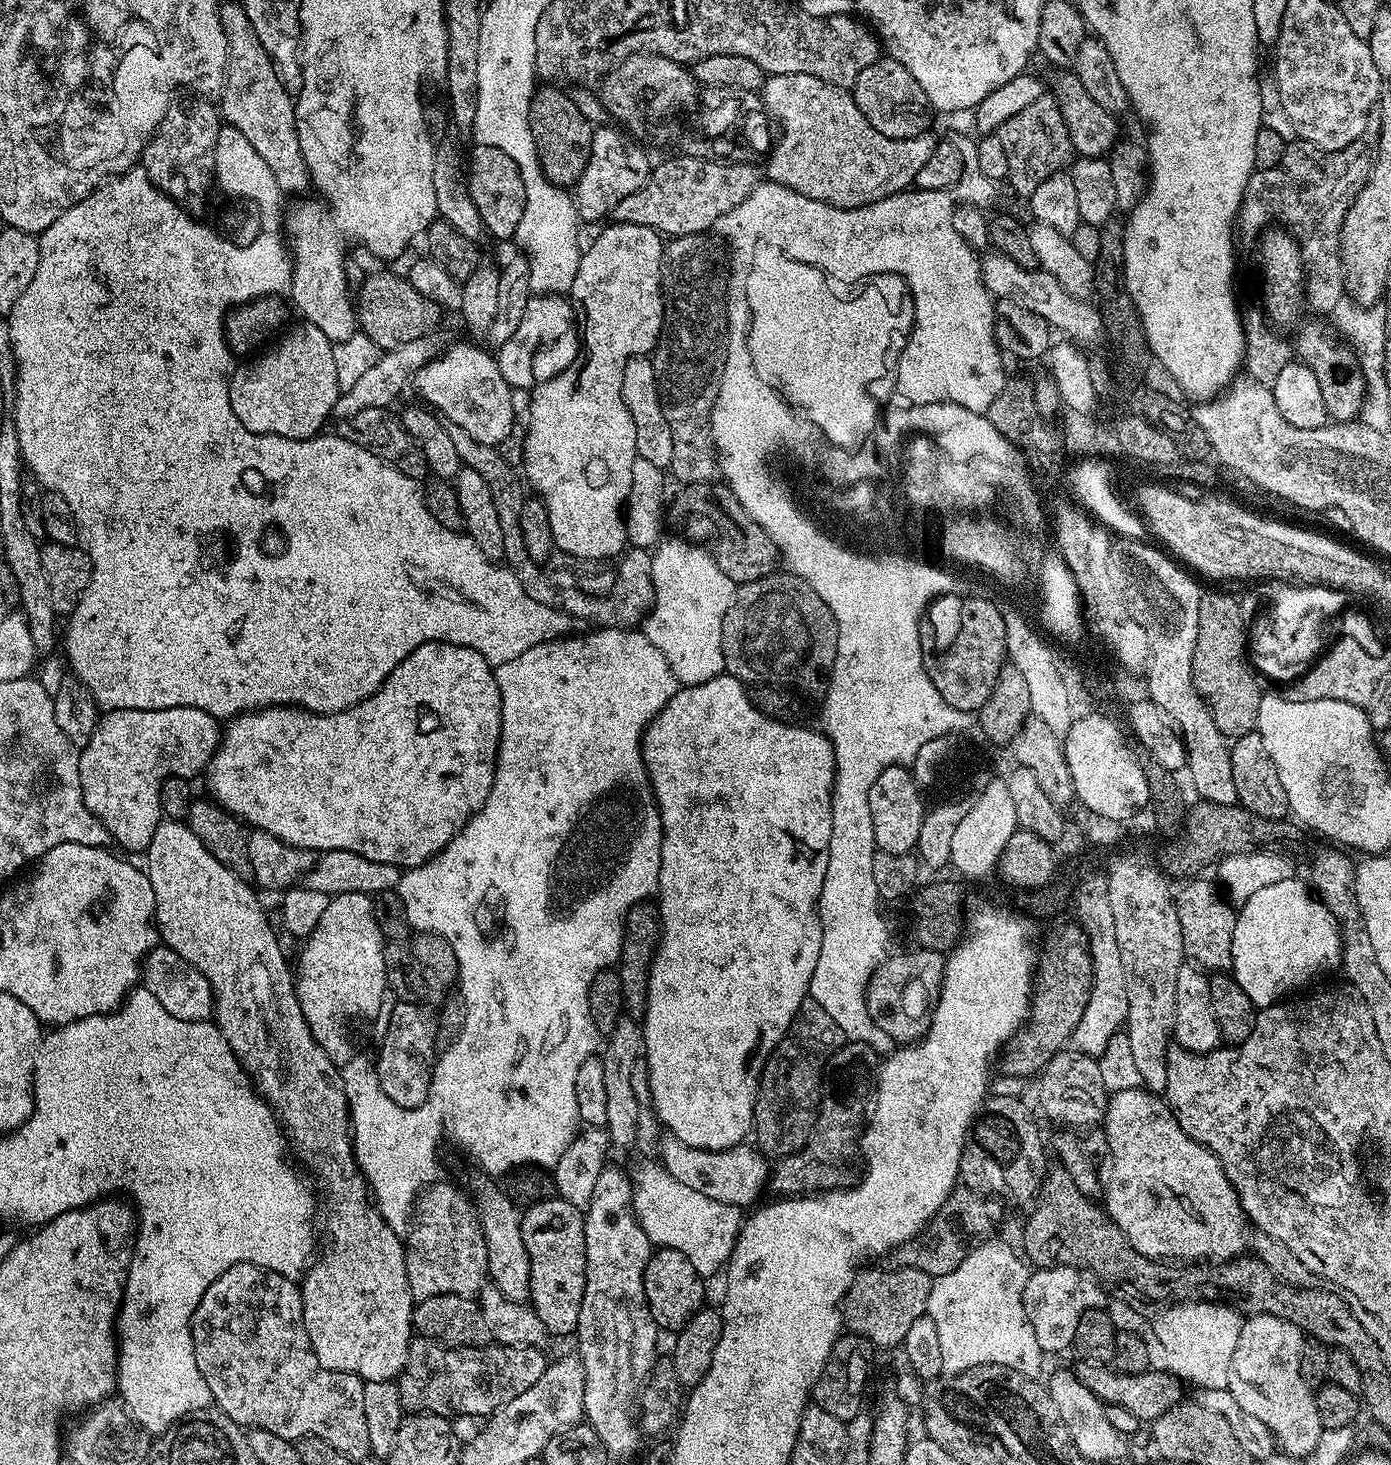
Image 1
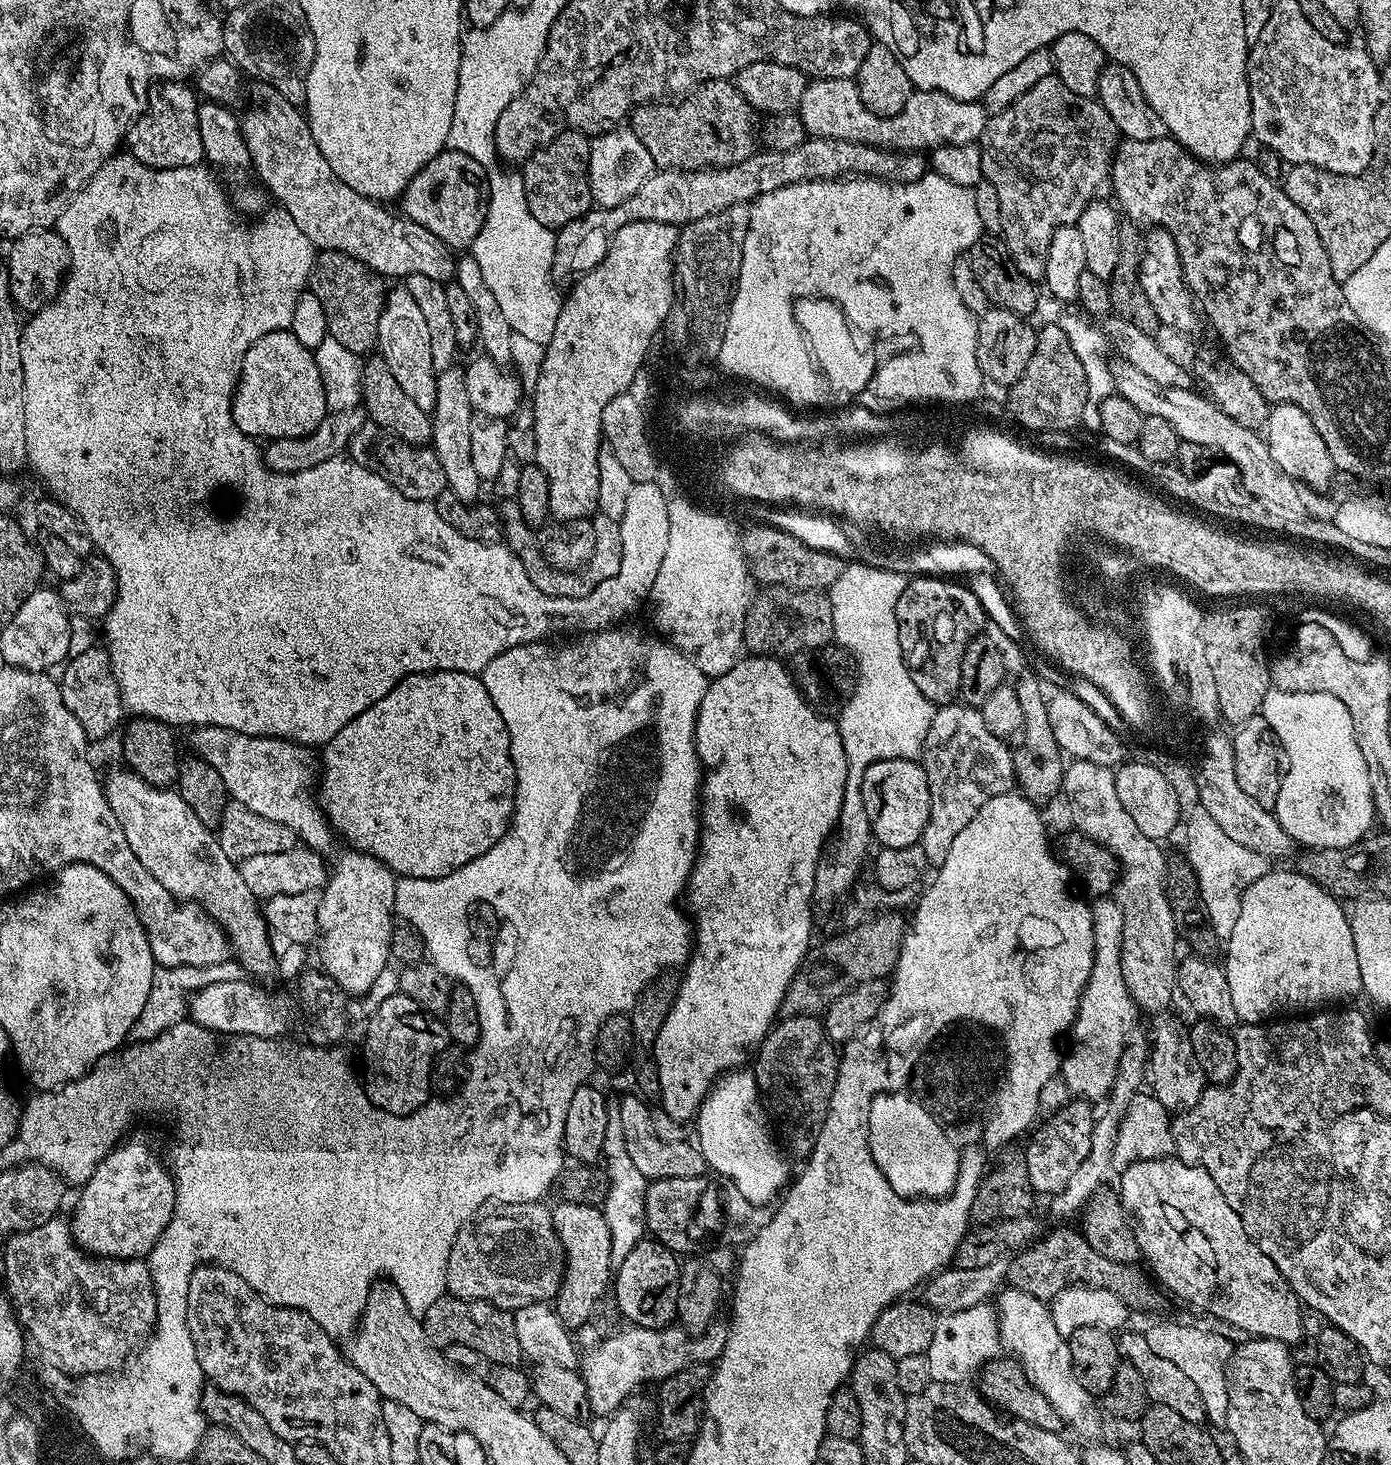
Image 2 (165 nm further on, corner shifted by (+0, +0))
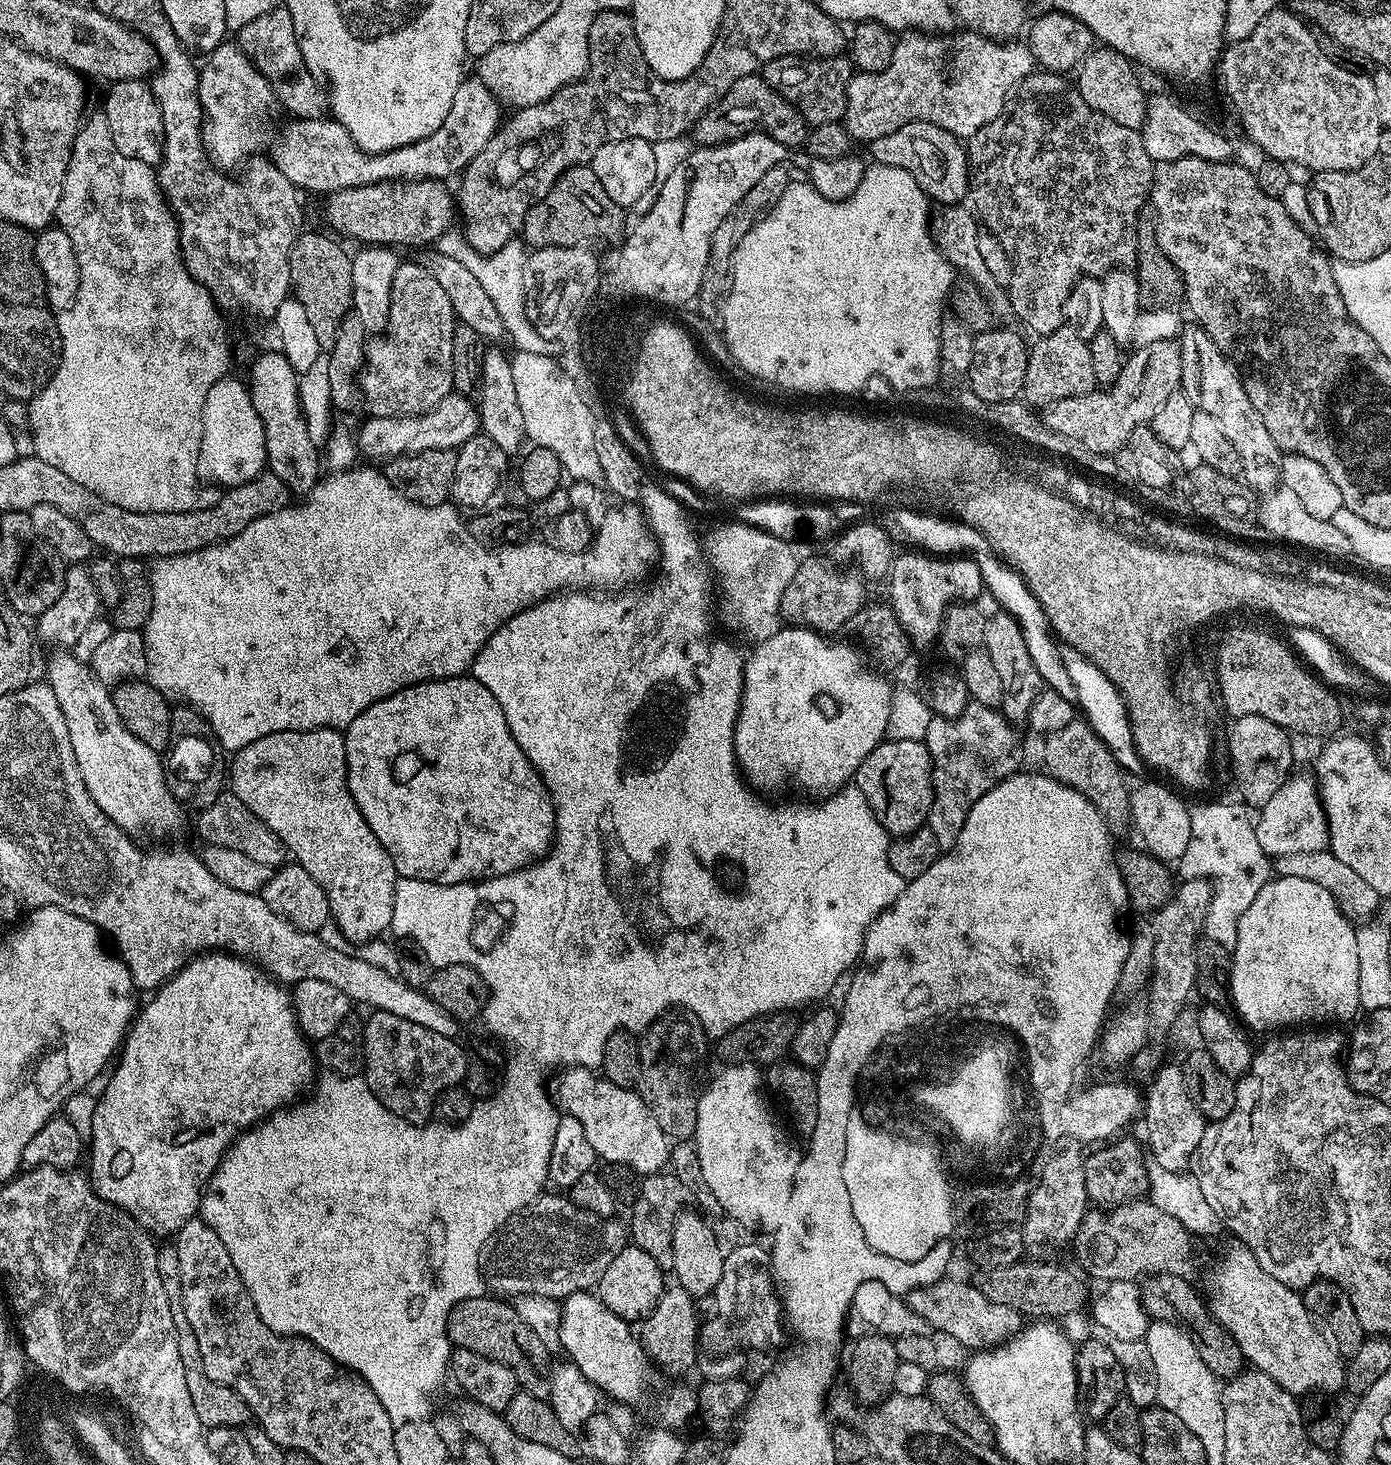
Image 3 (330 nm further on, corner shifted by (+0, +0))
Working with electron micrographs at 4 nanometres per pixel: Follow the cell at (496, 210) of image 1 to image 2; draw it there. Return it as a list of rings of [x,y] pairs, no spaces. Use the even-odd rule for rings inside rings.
[[[445,150],[439,152],[406,186],[403,196],[399,197],[398,204],[404,207],[403,215],[420,226],[426,227],[431,234],[440,238],[451,250],[458,250],[473,243],[476,235],[484,228],[486,213],[486,188],[480,177],[482,165],[474,162],[461,152]]]

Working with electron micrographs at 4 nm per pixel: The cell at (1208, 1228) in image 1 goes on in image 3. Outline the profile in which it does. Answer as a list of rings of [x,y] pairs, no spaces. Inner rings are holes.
[[[1239,1242],[1232,1245],[1220,1256],[1220,1261],[1212,1268],[1208,1276],[1209,1292],[1206,1292],[1206,1303],[1212,1316],[1238,1342],[1245,1361],[1255,1371],[1266,1374],[1278,1382],[1293,1396],[1303,1398],[1309,1394],[1336,1394],[1344,1388],[1345,1357],[1333,1344],[1331,1336],[1323,1331],[1321,1325],[1309,1314],[1304,1305],[1304,1297],[1297,1289],[1287,1288],[1274,1274],[1266,1274],[1254,1258],[1252,1251]]]

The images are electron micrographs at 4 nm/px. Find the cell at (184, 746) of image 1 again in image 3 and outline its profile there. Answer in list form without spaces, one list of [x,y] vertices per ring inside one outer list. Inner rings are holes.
[[[311,728],[301,732],[266,734],[266,738],[250,742],[250,746],[238,749],[231,757],[230,792],[281,839],[295,863],[301,864],[310,878],[322,886],[331,919],[336,920],[348,942],[375,940],[391,929],[398,879],[396,867],[390,862],[390,854],[382,850],[382,842],[374,838],[374,830],[366,826],[366,818],[362,818],[362,810],[358,810],[348,789],[343,731]]]

